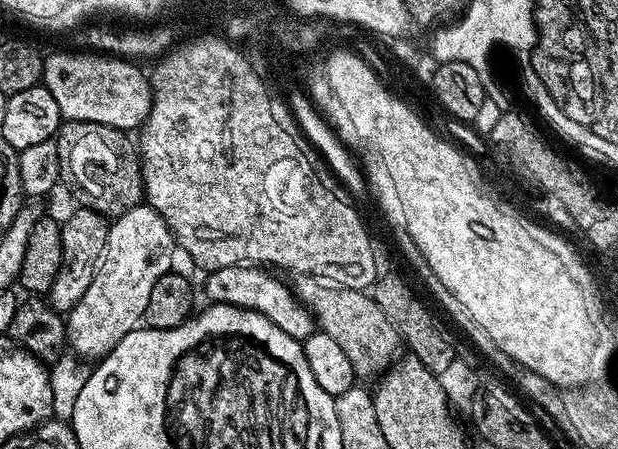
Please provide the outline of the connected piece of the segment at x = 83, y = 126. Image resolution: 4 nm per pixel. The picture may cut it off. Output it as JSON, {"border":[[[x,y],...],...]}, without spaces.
{"border":[[[63,120],[54,140],[61,163],[59,178],[66,181],[70,175],[72,189],[81,206],[108,219],[141,206],[145,198],[142,161],[135,140],[127,132],[96,122]]]}

